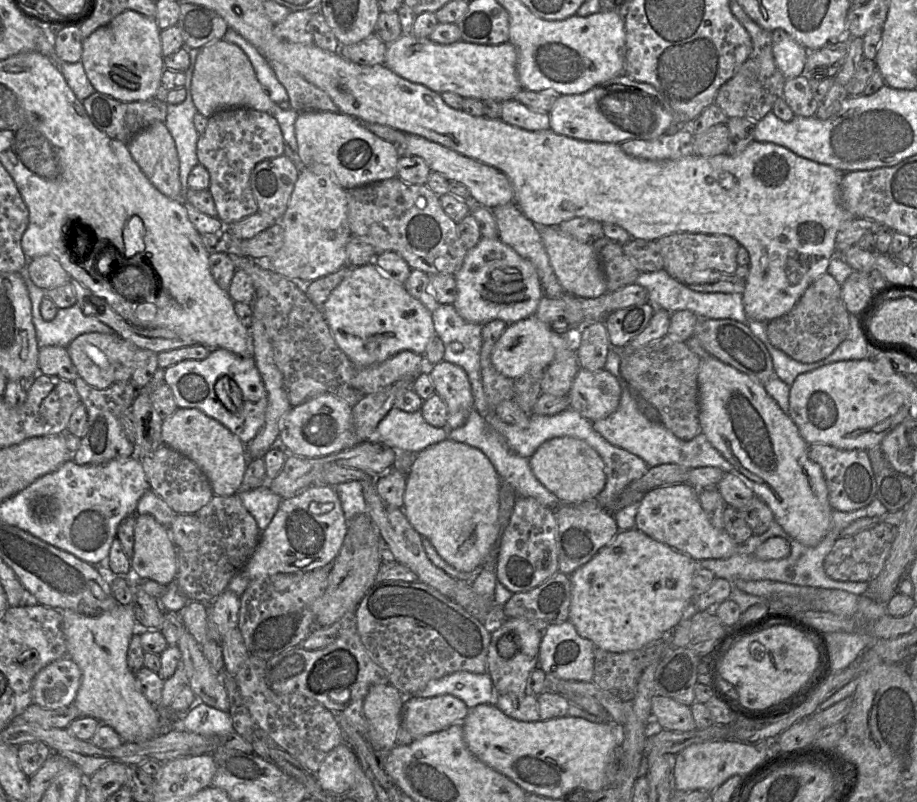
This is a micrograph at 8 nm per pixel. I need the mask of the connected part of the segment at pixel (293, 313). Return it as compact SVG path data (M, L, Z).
M229 256L236 269L246 272L252 280L255 289L252 311L256 316L259 313L259 319L264 325L291 407L321 394L332 394L352 408L357 405L366 396L351 385L357 366L337 346L322 312L324 302L353 267L346 264L336 272L307 285L297 285L268 269L266 258Z

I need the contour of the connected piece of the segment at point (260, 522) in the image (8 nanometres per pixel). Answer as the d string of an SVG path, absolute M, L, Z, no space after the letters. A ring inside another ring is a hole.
M268 484L236 493L247 511L254 517L260 531L264 531L277 513L282 498L273 493Z

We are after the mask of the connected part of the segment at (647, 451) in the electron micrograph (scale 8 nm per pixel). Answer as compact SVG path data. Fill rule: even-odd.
M622 382L622 395L617 410L604 419L592 423L594 429L609 443L623 448L645 461L650 467L674 464L687 469L717 467L724 473L731 473L733 466L710 443L704 434L684 441L675 436L661 422L648 418L641 410L637 393Z

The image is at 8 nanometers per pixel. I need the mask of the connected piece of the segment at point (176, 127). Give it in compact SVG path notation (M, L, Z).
M194 66L188 71L188 100L180 104L167 104L167 115L164 121L176 146L179 158L179 177L182 186L183 196L187 186L187 179L190 171L198 164L196 144L199 134L193 124L193 117L198 112L191 95L191 81Z

